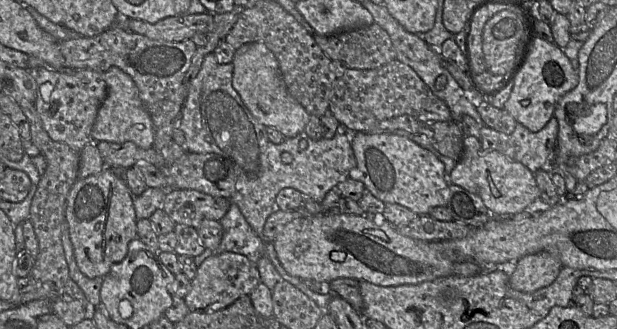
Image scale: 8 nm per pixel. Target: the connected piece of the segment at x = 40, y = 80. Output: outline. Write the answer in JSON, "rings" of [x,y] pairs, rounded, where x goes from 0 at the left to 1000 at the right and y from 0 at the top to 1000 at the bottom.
{"rings":[[[66,201],[55,216],[57,328],[70,389],[84,426],[105,435],[126,462],[151,435],[147,395],[159,331],[173,292],[169,222],[147,210],[88,213],[78,201]]]}

